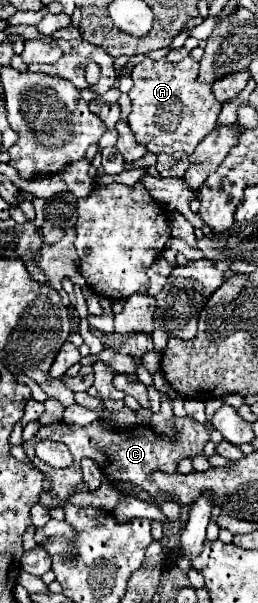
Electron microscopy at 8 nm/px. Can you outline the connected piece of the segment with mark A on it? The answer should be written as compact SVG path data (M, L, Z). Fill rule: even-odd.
M144 58L132 68L134 88L130 90L132 112L128 124L136 136L136 142L146 146L150 154L174 154L178 150L192 154L196 144L212 132L222 104L212 96L212 88L196 82L198 60L184 58L180 62L168 62L166 58L152 62ZM164 120L176 120L176 124L164 124Z

